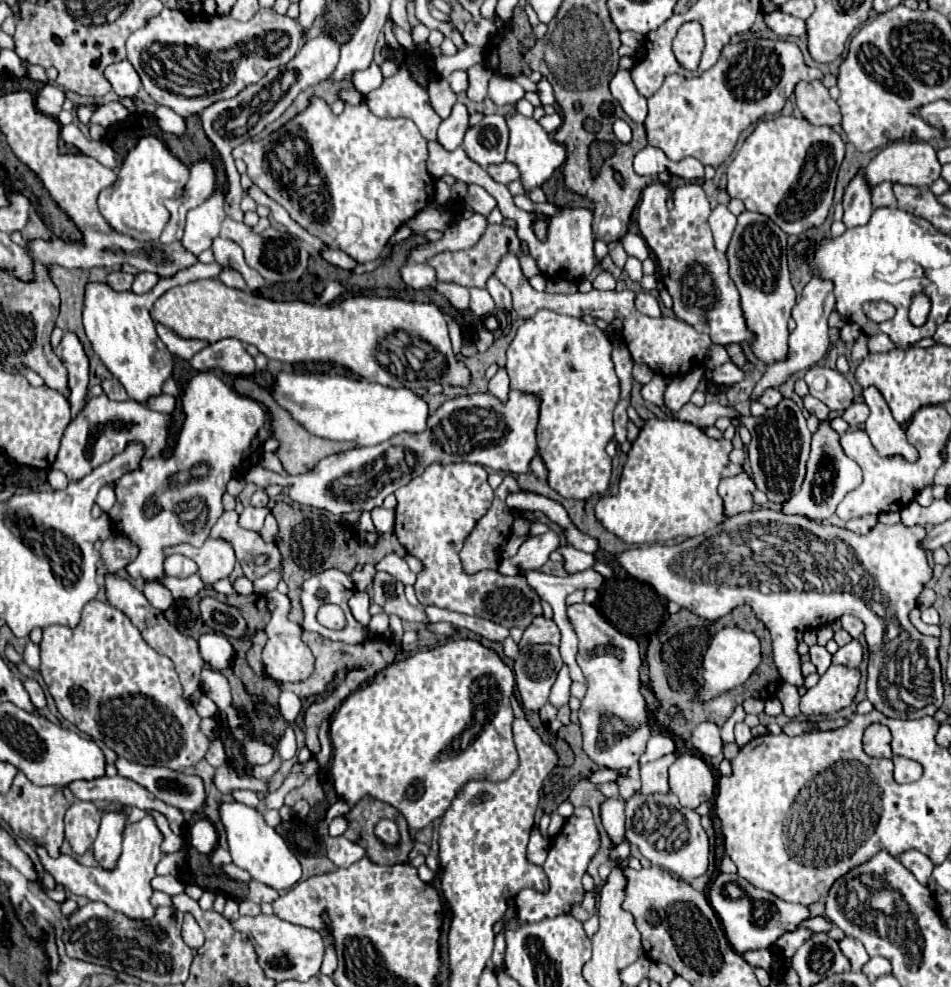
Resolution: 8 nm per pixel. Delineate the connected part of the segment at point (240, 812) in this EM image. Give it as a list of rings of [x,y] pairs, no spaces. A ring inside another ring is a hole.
[[[222,802],[218,810],[220,810],[220,822],[224,824],[226,830],[230,856],[236,866],[244,868],[254,880],[274,890],[288,890],[302,878],[300,862],[296,860],[284,838],[264,822],[262,814],[256,808],[240,802]]]

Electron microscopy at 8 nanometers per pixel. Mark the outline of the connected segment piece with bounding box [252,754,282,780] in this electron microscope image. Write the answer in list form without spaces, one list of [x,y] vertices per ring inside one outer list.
[[[276,754],[268,764],[264,764],[264,766],[254,766],[254,768],[252,768],[252,776],[254,776],[254,778],[260,778],[260,780],[270,780],[270,778],[278,772],[280,764],[282,764],[282,758]]]

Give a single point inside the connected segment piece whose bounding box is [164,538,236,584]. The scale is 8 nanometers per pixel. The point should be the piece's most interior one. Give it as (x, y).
(215, 559)

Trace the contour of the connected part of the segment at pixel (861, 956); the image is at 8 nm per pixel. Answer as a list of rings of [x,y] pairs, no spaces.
[[[844,936],[840,940],[840,950],[844,952],[844,956],[852,962],[852,970],[860,970],[864,966],[864,962],[870,958],[866,952],[864,952],[864,946],[856,940],[856,938],[850,938],[850,936]]]

